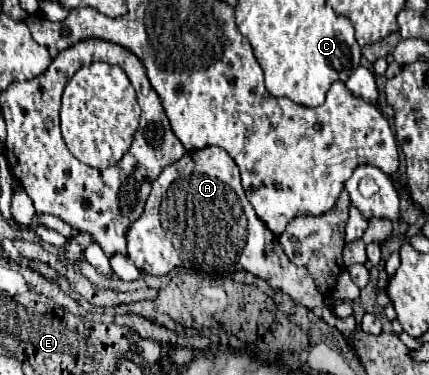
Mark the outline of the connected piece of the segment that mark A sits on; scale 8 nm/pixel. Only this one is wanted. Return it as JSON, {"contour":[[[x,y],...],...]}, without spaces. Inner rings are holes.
{"contour":[[[220,147],[188,151],[180,161],[168,165],[160,177],[152,181],[144,211],[128,227],[126,239],[128,257],[144,273],[166,275],[170,269],[182,265],[208,275],[250,271],[274,289],[290,295],[296,305],[308,309],[324,305],[324,297],[318,293],[308,269],[296,267],[284,255],[278,237],[258,219],[244,195],[234,159]],[[162,199],[164,223],[160,221]]]}

